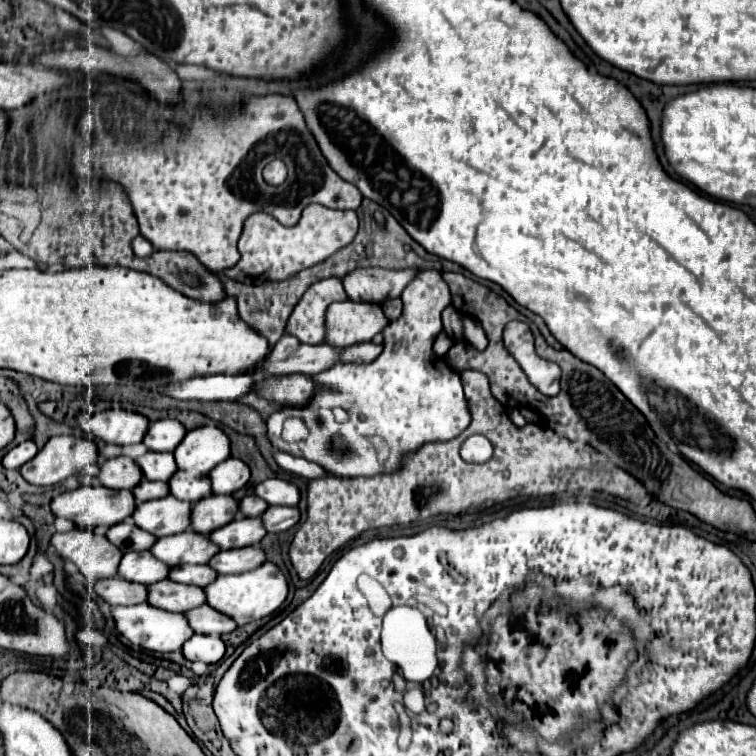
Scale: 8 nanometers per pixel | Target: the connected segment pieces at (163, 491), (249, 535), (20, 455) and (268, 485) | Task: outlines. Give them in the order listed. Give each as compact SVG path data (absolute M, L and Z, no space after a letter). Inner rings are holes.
M142 479L142 481L132 489L132 493L134 493L134 497L136 497L136 503L144 503L144 501L150 501L150 499L166 497L166 495L170 493L170 489L168 489L168 483Z
M240 517L230 521L228 525L216 529L214 533L208 535L208 539L218 545L222 551L224 549L238 549L238 547L248 547L248 545L258 545L260 539L266 535L262 521Z
M24 441L24 443L12 447L12 449L4 455L2 465L4 465L6 469L20 469L20 467L22 467L26 461L30 461L36 453L38 453L38 449L36 449L34 441Z
M266 479L254 487L254 495L262 497L268 505L296 505L300 499L298 489L282 479Z

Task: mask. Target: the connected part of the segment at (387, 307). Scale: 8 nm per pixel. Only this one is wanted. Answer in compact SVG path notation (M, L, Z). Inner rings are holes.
M396 298L396 299L385 301L382 307L383 307L385 316L389 320L395 320L402 313L403 303L400 298Z

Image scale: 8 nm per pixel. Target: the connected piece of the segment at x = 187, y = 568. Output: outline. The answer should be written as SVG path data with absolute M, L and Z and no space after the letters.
M180 565L170 569L168 579L176 583L186 583L186 585L196 585L196 587L206 587L210 581L214 581L218 573L210 569L208 565Z

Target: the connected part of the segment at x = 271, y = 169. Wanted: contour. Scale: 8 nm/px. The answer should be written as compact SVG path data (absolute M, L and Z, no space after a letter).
M272 161L264 167L264 181L270 185L280 185L286 179L286 165L282 161Z

